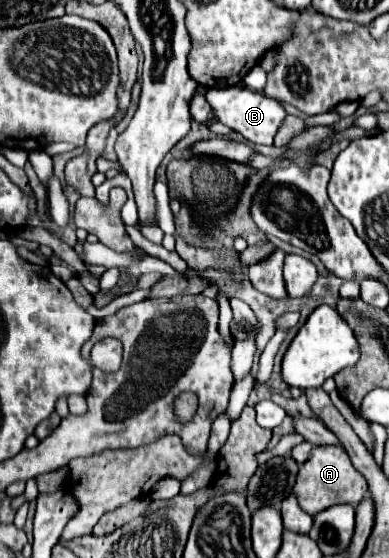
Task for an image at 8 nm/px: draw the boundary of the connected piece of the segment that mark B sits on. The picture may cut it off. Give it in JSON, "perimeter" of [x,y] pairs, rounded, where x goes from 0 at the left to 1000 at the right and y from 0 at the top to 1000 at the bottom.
{"perimeter":[[[630,156],[537,159],[527,174],[542,185],[542,192],[553,199],[553,210],[573,224],[584,224],[599,235],[620,238],[635,253],[666,256],[666,260],[702,260],[702,246],[717,235],[728,213],[738,210],[738,199],[717,181],[692,177],[676,167],[661,167],[661,163],[645,163],[645,159],[630,159]]]}

